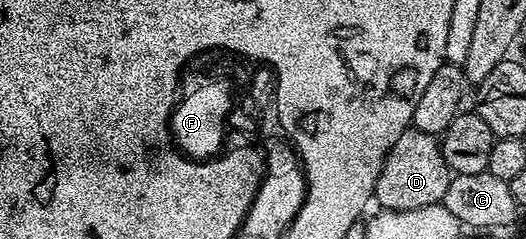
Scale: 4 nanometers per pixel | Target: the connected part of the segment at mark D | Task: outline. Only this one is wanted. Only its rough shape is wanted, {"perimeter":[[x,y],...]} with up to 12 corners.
{"perimeter":[[408,127],[373,187],[382,209],[444,201],[438,137]]}

